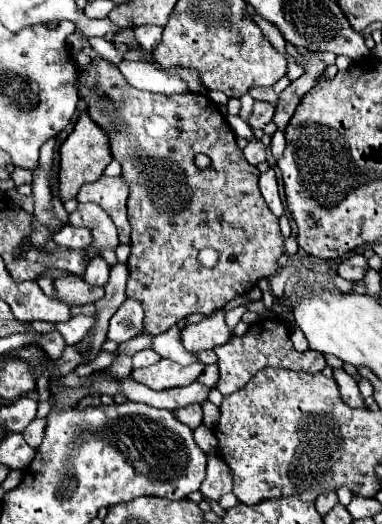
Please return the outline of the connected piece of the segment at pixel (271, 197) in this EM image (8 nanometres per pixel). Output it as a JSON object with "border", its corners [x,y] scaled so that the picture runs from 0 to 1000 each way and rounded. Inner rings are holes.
{"border":[[[702,323],[696,330],[681,334],[681,365],[686,365],[707,403],[733,414],[743,406],[743,395],[738,395],[733,372],[728,372],[728,349],[723,349],[723,334],[712,323]]]}

